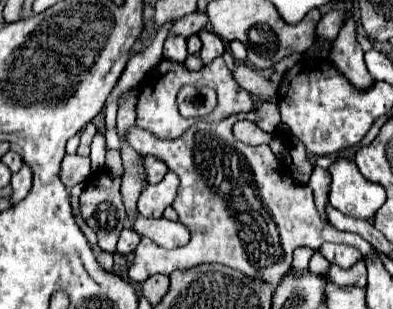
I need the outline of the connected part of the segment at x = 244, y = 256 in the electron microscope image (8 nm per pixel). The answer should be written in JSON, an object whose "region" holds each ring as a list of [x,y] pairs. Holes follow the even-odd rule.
{"region":[[[265,101],[249,113],[229,115],[215,123],[197,121],[179,139],[173,141],[157,139],[143,129],[129,129],[129,143],[137,153],[141,153],[143,157],[151,155],[163,161],[181,179],[173,209],[177,211],[179,221],[191,233],[191,241],[177,249],[149,245],[149,239],[143,237],[135,249],[135,259],[127,269],[131,281],[143,283],[155,273],[171,275],[173,271],[191,269],[203,263],[221,263],[249,277],[257,277],[271,285],[277,285],[277,281],[281,281],[281,277],[291,269],[291,257],[297,247],[319,249],[325,241],[333,241],[353,245],[363,255],[373,251],[371,243],[363,237],[355,233],[341,233],[327,219],[321,217],[313,201],[313,189],[299,183],[291,175],[287,165],[275,157],[269,145],[247,147],[239,143],[231,133],[233,123],[239,119],[257,119],[257,125],[265,133],[273,133],[279,123],[277,103]],[[225,187],[229,187],[227,193],[223,193]],[[249,193],[255,193],[255,197],[259,199],[259,215],[255,215],[253,221],[251,213],[251,219],[247,219],[247,233],[239,233],[239,215],[247,211],[247,203],[245,207],[235,207],[235,197],[247,201]]]}

